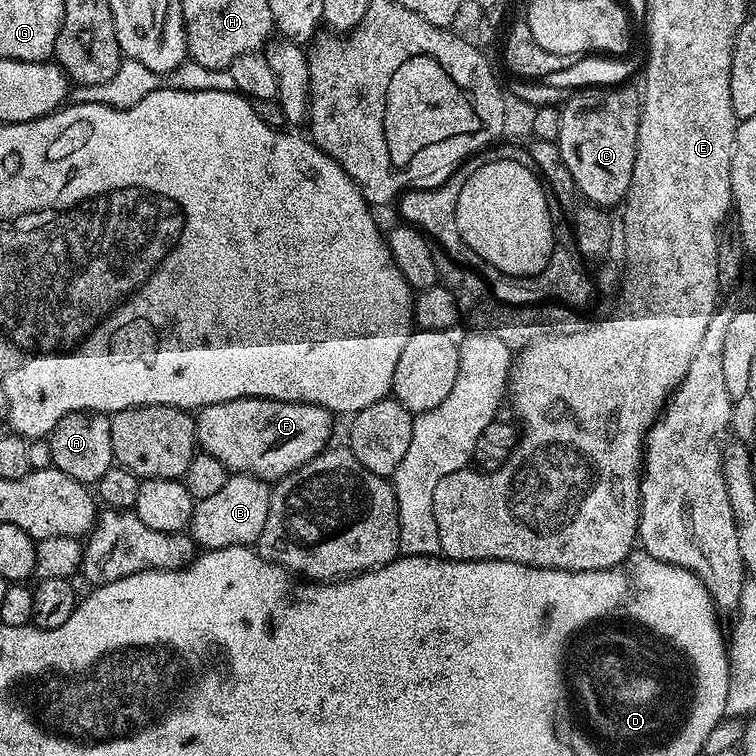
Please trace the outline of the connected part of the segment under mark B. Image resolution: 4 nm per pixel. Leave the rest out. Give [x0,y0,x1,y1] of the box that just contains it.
[190,474,272,549]

